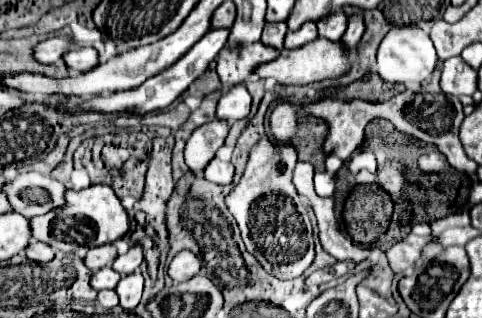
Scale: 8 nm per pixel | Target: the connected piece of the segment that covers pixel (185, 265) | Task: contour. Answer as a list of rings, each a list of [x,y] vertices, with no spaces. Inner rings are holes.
[[[182,250],[178,252],[170,266],[168,266],[168,276],[174,280],[174,282],[184,282],[184,280],[190,280],[192,276],[196,276],[200,272],[200,258],[196,254],[192,254],[190,250]]]

